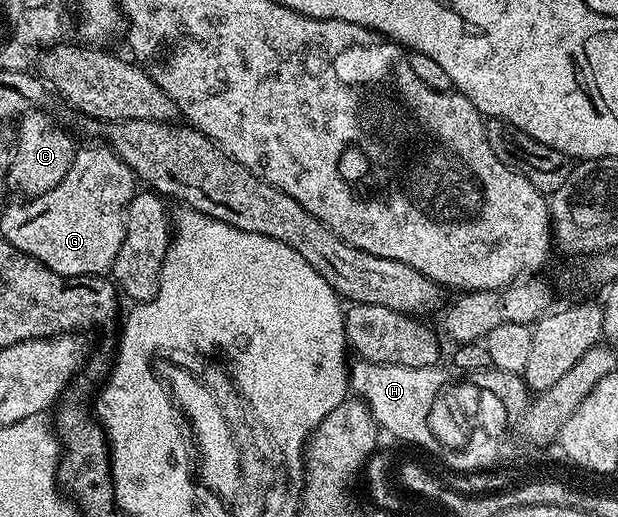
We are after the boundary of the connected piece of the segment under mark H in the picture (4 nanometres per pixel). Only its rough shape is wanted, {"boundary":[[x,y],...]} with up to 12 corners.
{"boundary":[[355,361],[349,387],[384,432],[416,448],[442,366]]}

